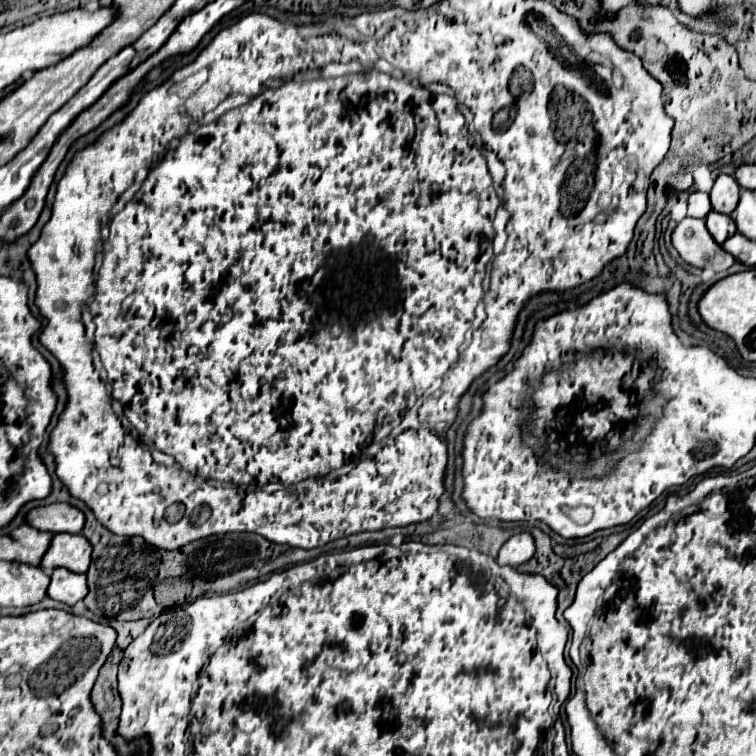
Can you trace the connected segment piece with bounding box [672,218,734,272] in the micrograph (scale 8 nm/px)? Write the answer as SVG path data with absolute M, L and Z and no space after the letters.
M684 218L674 234L672 244L680 252L680 256L698 268L712 268L714 272L728 270L734 264L732 254L722 250L706 230L704 220L698 218Z

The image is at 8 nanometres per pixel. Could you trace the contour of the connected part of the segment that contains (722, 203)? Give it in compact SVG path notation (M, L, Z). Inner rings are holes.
M720 174L710 192L712 210L716 210L720 214L732 214L734 208L738 206L738 192L740 192L738 182L732 176Z

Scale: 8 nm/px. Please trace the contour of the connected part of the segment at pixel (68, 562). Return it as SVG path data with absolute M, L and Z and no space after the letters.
M56 534L40 566L44 570L68 568L72 572L84 574L90 562L92 562L92 546L82 534Z

